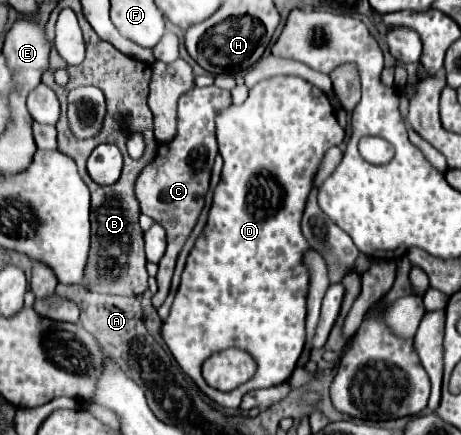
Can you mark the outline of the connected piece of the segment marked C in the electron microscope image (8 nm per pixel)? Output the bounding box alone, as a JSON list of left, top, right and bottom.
[136,86,232,308]

